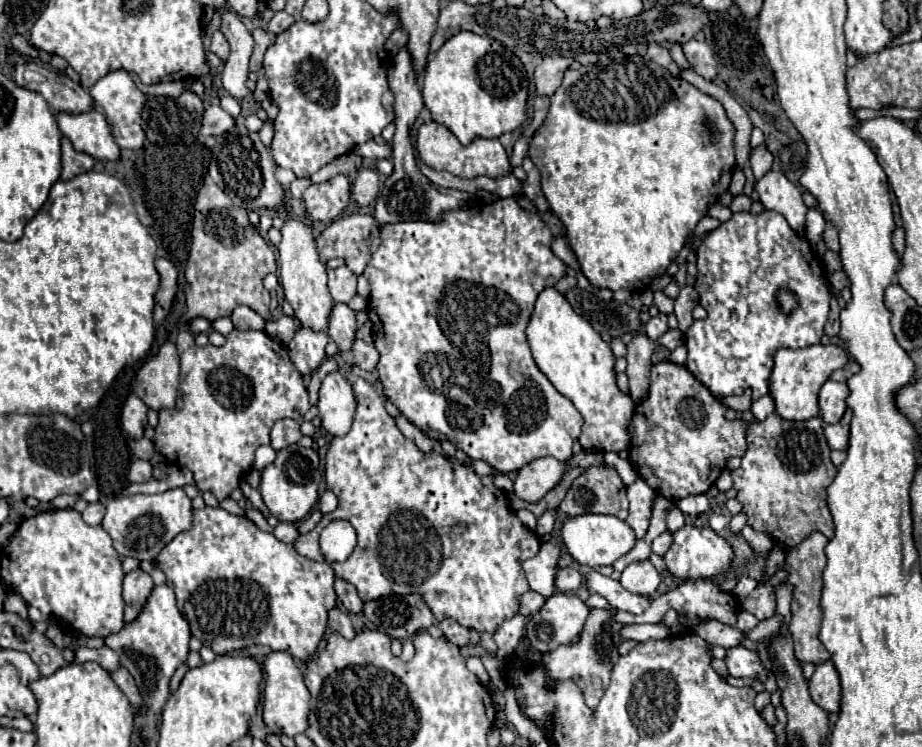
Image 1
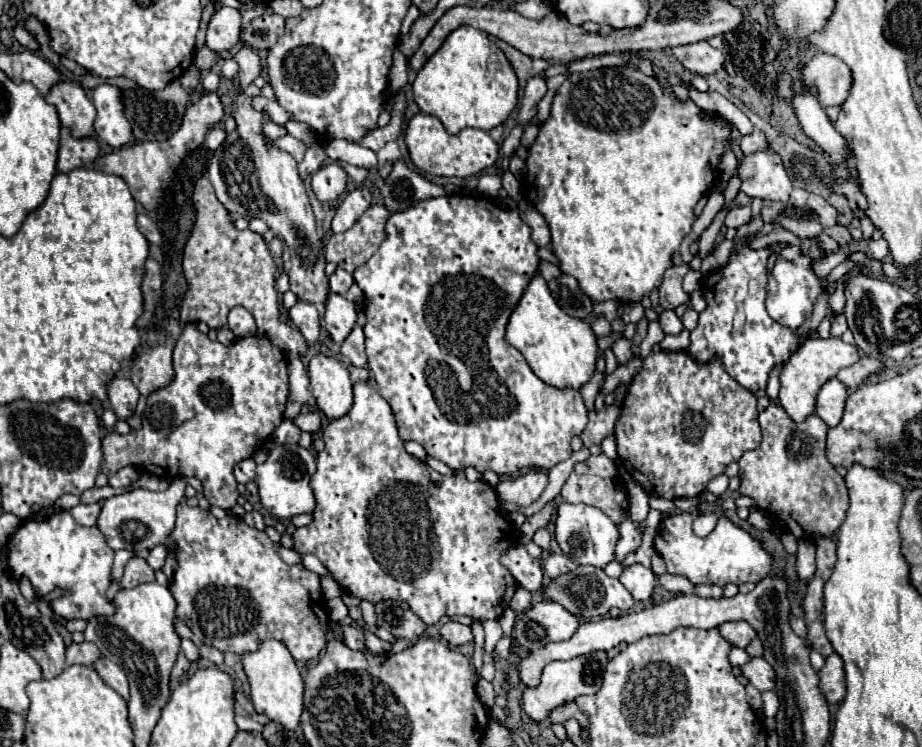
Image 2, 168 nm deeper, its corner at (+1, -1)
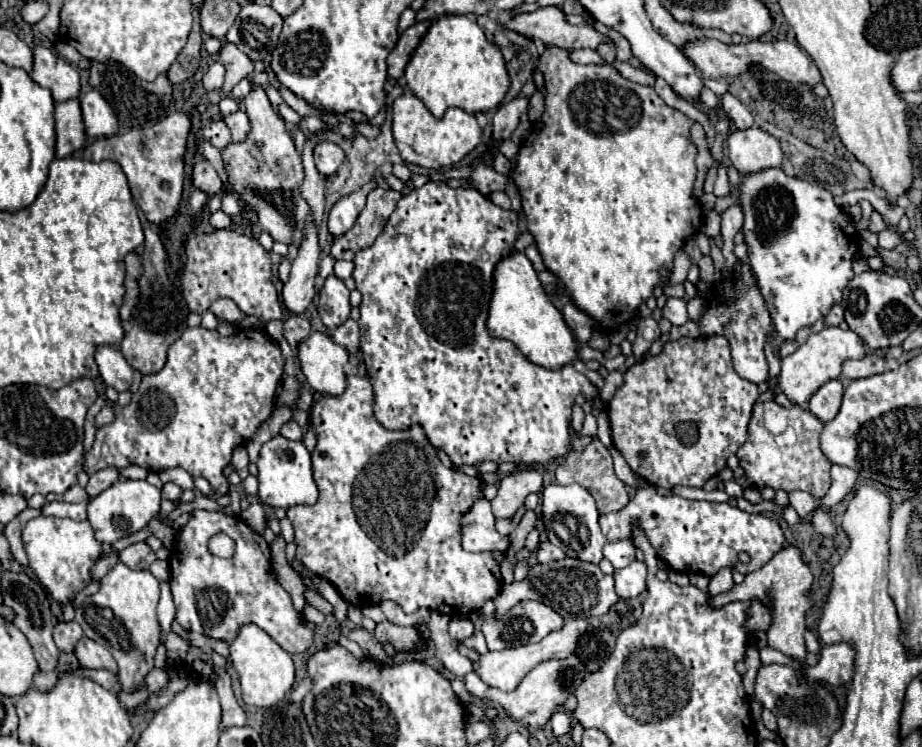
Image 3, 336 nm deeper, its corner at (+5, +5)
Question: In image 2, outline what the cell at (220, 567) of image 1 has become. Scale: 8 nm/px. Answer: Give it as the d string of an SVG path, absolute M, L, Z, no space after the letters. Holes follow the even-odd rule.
M179 502L177 522L171 532L175 542L177 570L169 584L169 590L177 602L175 616L185 622L191 632L205 644L221 652L247 654L255 652L263 640L279 640L287 646L295 660L317 658L327 644L327 600L319 588L319 574L309 572L305 566L285 564L277 554L277 544L269 540L265 532L247 526L237 516L225 516L217 520L211 512L191 508Z

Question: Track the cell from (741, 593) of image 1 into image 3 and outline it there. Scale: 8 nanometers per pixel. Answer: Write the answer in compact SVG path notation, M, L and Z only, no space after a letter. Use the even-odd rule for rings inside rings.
M723 568L719 570L711 582L709 582L709 594L721 594L721 592L727 592L731 586L733 586L733 578L731 578L731 568Z

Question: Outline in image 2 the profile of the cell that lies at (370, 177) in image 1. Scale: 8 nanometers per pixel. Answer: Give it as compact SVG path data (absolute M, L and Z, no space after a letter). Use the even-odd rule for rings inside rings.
M363 188L351 190L341 200L341 204L333 216L333 222L331 222L331 230L333 232L345 232L347 228L351 228L361 218L361 214L369 208L369 204L371 204L369 190L363 190Z

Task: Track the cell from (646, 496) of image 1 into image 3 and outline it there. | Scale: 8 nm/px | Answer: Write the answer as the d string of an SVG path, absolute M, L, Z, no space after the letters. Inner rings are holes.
M629 538L617 540L617 542L607 542L603 548L603 556L615 566L615 568L625 568L635 560L635 546Z

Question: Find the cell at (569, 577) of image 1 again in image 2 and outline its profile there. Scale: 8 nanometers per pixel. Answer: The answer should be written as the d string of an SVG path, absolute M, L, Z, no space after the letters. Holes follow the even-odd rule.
M551 552L551 556L545 560L545 564L543 564L543 572L549 576L549 578L557 578L559 574L565 574L565 572L571 572L571 570L575 570L577 568L577 564L569 558L569 556L565 556L565 554L555 554L555 552Z

